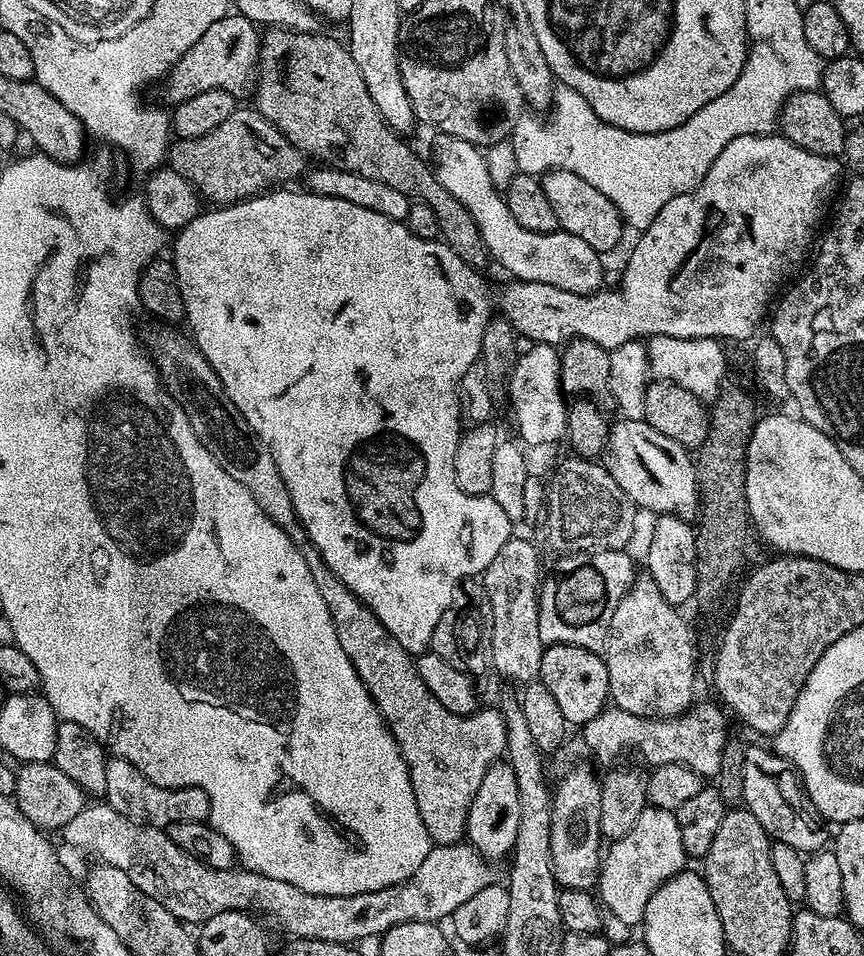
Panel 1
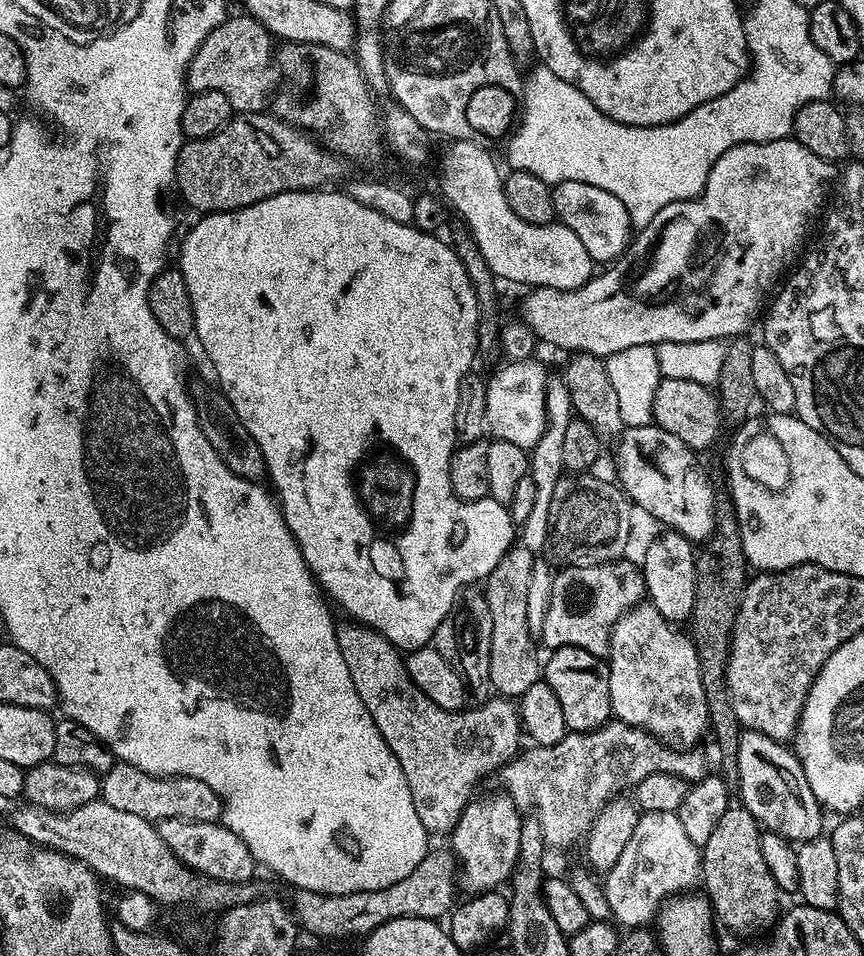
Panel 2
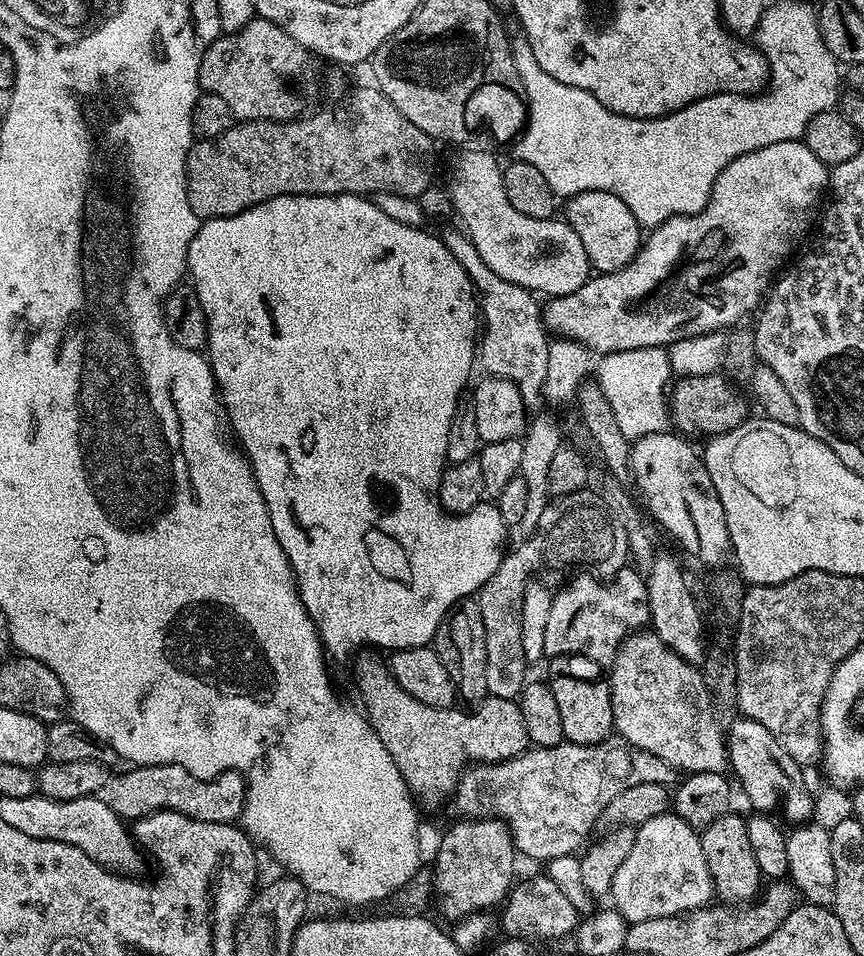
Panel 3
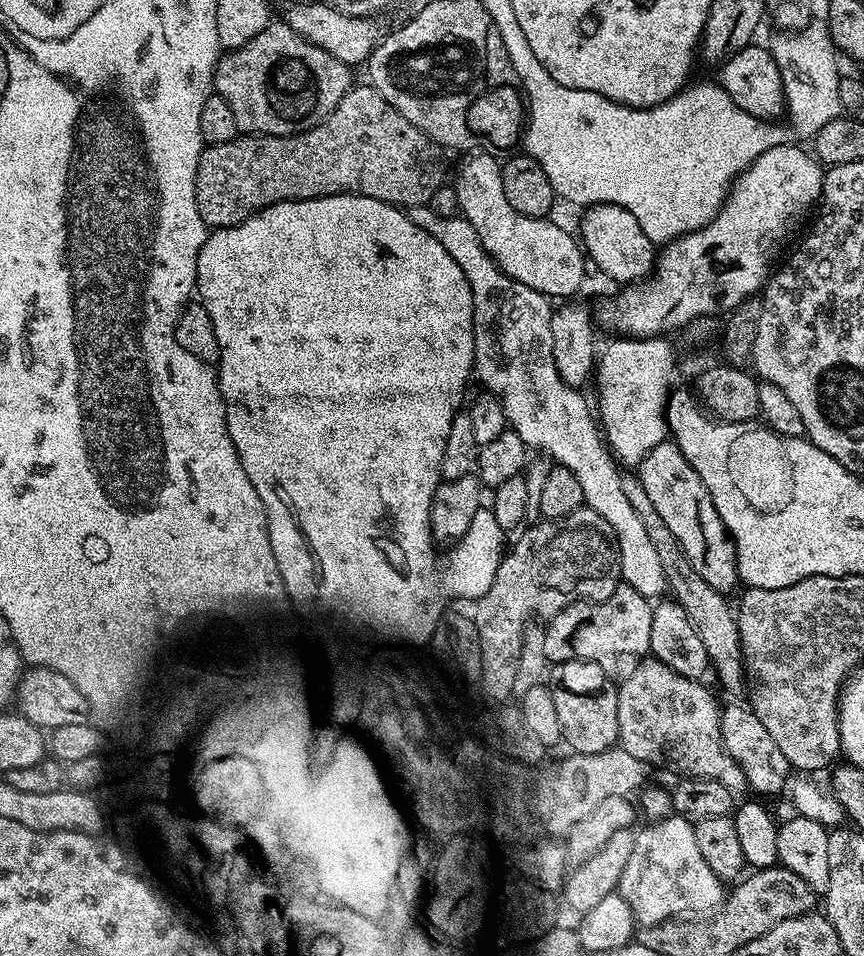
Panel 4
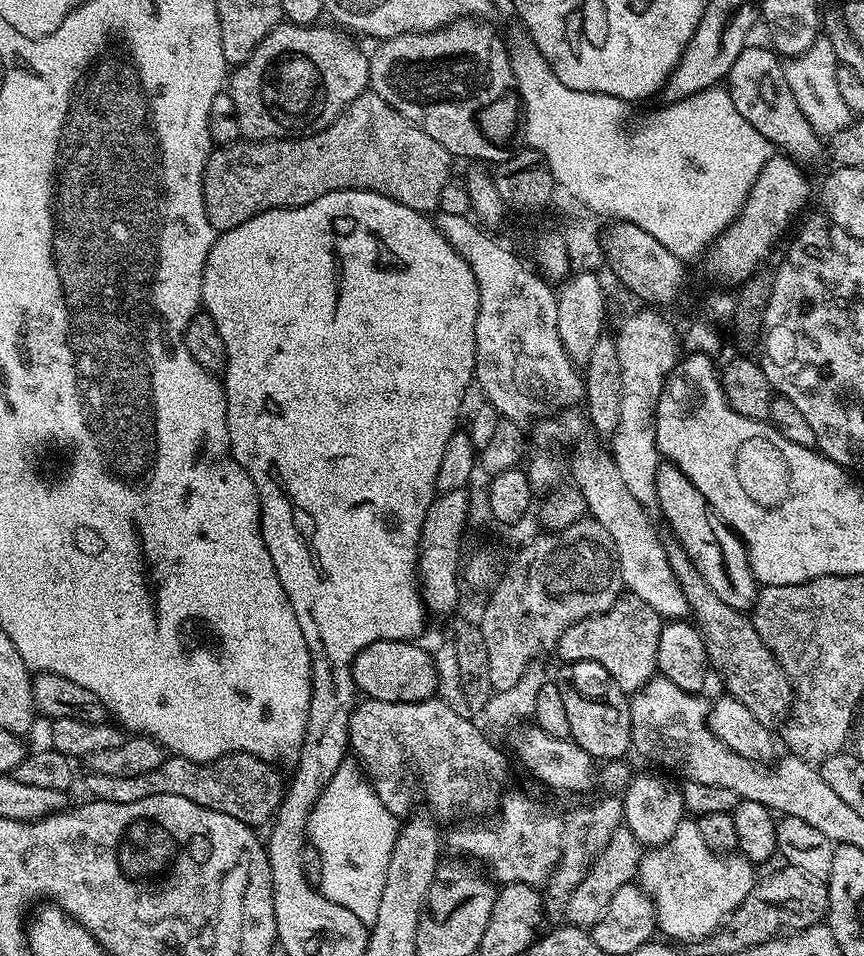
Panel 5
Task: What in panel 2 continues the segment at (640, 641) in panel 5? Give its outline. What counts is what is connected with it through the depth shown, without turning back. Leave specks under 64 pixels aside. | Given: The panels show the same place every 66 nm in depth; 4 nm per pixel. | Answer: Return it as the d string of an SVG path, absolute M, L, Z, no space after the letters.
M628 558L611 562L584 562L564 568L552 578L552 593L546 610L542 639L545 649L578 646L590 654L604 658L608 655L608 640L612 628L635 604L645 599L641 569Z

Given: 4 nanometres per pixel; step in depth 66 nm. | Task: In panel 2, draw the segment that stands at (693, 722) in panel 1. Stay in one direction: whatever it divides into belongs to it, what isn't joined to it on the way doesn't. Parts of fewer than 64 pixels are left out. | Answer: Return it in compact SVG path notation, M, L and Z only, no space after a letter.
M613 719L611 722L602 725L591 732L569 732L568 735L562 738L562 742L558 742L554 746L532 746L527 750L521 751L519 754L512 757L498 773L498 779L501 780L503 791L508 793L508 797L513 800L515 804L522 810L533 808L534 818L542 826L542 834L544 835L544 843L549 849L552 848L568 848L571 844L579 845L581 841L588 835L588 831L592 829L592 823L596 815L606 806L608 800L614 800L617 796L621 795L625 790L635 789L638 782L642 782L642 778L650 778L650 774L674 774L680 776L683 780L695 782L702 779L704 776L709 775L710 768L704 765L704 756L700 750L681 750L673 748L659 740L656 736L650 735L648 732L643 732L640 728L635 728L629 724L623 724L621 720Z

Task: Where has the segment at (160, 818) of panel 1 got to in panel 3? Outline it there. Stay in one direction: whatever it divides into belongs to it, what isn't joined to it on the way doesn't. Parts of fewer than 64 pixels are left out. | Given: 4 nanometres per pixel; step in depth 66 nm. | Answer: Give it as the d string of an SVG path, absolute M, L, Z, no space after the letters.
M142 764L127 769L129 772L109 774L106 778L106 786L102 786L99 797L114 814L118 814L125 822L135 822L144 816L155 812L177 812L186 814L198 822L214 822L215 824L232 824L241 819L244 810L244 789L246 780L241 773L223 772L214 780L203 780L194 774L190 774L182 766L177 764Z

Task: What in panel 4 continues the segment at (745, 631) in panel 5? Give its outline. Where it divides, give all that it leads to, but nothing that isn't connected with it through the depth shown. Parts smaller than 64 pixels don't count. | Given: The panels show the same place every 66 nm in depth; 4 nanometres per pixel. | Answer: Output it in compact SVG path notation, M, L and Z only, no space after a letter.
M634 472L625 473L622 478L622 487L623 493L629 499L632 507L636 509L636 513L642 519L642 523L657 549L667 587L673 599L686 610L686 614L690 616L694 628L698 630L698 634L702 638L713 673L716 672L724 689L734 694L738 693L743 684L744 687L746 684L746 665L740 640L739 619L736 617L733 607L731 610L726 602L727 597L723 593L714 590L698 574L698 570L694 569L693 563L686 556L682 542L671 533L670 526L666 525L662 516L658 514L658 510L655 509L654 502L651 502L650 496L646 493L646 488L642 486L639 475Z

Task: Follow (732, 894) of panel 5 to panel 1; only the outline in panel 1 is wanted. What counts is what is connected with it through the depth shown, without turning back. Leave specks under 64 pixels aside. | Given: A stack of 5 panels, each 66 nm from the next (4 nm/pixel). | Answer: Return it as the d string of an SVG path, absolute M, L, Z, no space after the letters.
M651 806L638 814L638 822L622 838L607 845L600 865L598 896L603 907L622 922L636 926L646 914L646 902L671 876L685 871L686 857L679 837L676 813Z

